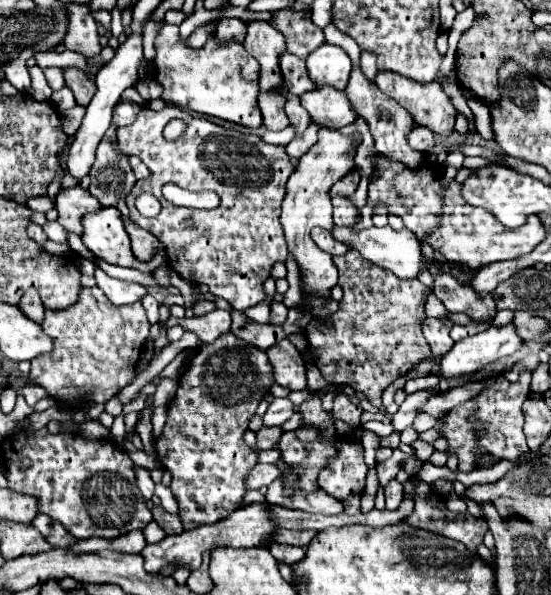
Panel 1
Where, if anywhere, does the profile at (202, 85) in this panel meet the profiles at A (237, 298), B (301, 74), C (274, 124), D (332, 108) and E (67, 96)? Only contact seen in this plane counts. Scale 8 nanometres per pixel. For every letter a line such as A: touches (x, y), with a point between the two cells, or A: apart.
A: touches (178, 106)
B: apart
C: touches (259, 108)
D: apart
E: apart

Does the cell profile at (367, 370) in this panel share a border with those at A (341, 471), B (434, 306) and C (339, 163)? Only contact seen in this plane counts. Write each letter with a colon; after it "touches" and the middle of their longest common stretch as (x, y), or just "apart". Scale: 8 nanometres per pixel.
A: apart
B: touches (425, 304)
C: touches (337, 269)

